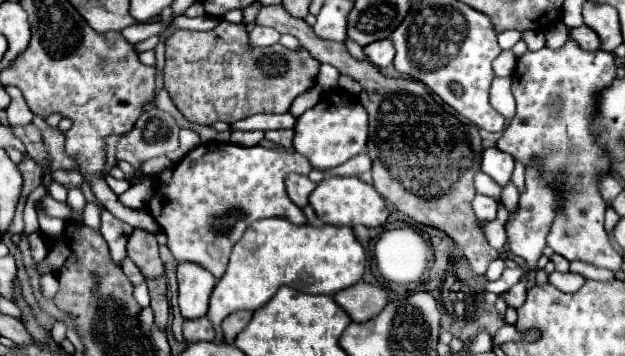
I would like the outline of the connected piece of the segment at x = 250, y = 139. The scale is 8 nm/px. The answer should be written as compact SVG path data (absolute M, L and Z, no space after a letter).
M235 131L232 132L230 143L242 146L251 147L258 145L265 138L263 131Z

